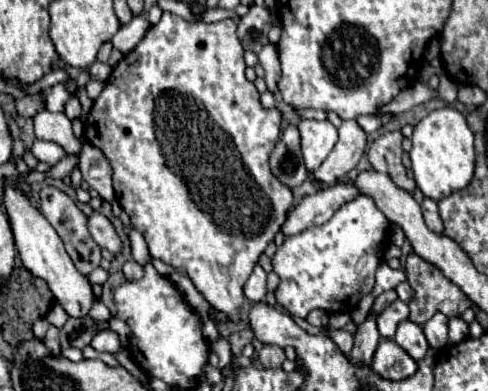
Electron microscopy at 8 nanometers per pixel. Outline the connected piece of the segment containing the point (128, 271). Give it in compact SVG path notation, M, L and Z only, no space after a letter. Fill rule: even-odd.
M128 260L124 264L124 276L126 276L126 280L140 280L144 276L144 268L138 262Z

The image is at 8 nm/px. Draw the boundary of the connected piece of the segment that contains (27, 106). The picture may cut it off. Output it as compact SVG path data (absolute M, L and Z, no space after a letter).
M40 94L26 96L26 98L22 98L22 100L16 102L16 112L18 112L18 116L32 118L38 110L44 108L44 102L46 102L46 100L44 100L44 96L40 96Z

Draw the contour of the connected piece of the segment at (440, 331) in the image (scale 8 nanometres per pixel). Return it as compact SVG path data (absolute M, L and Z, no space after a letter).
M436 312L422 328L432 348L444 348L448 344L448 318L444 314Z

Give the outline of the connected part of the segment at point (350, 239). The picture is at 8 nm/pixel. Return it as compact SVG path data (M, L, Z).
M358 196L344 204L326 224L288 236L272 256L274 272L280 276L278 304L292 316L306 318L310 310L354 312L360 298L374 288L374 274L386 250L390 222L370 196Z

